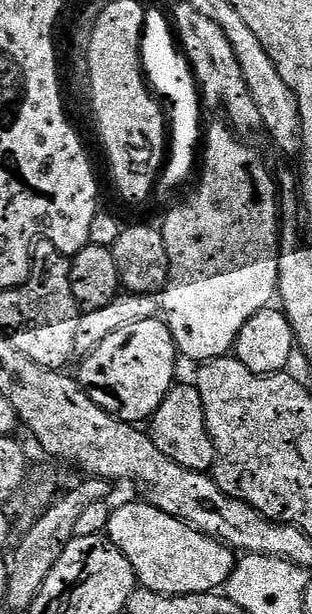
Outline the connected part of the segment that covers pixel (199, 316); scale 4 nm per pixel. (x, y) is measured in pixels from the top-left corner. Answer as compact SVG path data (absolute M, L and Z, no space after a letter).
M224 122L213 123L209 127L209 132L203 135L203 151L205 147L205 164L200 164L201 180L197 183L197 188L182 201L178 207L173 207L169 211L169 216L165 219L165 224L160 228L163 237L167 241L167 253L169 257L169 280L165 286L165 290L159 299L159 307L163 312L165 323L171 329L173 334L173 344L177 346L178 352L182 356L185 355L189 359L194 359L197 365L204 365L211 359L226 358L236 348L237 338L243 329L243 325L247 325L247 321L251 321L251 317L255 317L255 313L259 313L264 307L270 306L274 302L277 295L277 256L279 254L279 183L275 178L275 171L265 164L265 159L253 147L248 147L245 143L240 143L233 134L235 134L232 126L226 125Z

